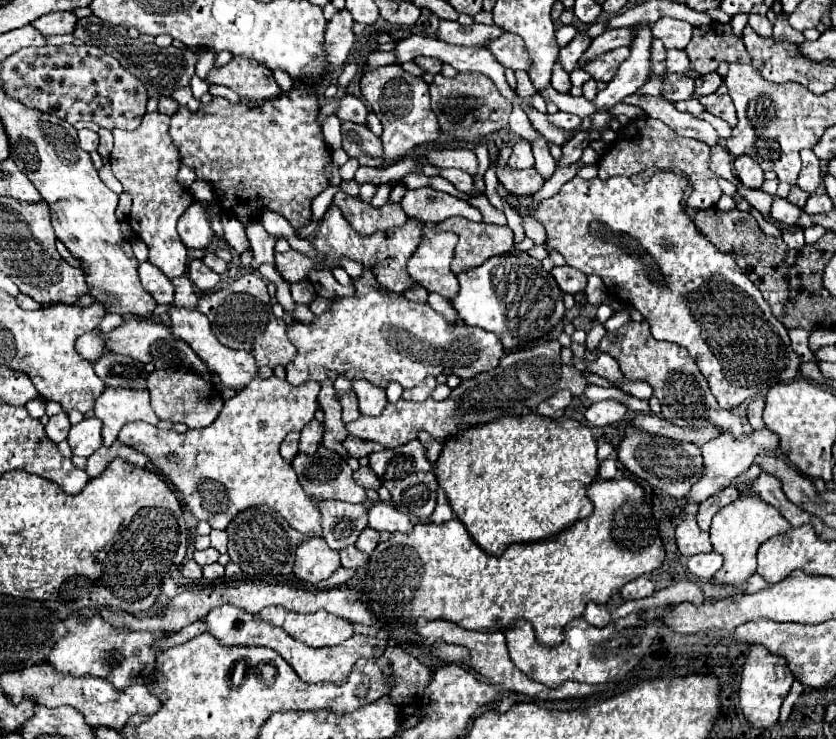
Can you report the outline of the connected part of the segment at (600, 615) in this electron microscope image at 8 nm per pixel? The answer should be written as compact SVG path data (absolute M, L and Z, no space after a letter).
M588 603L582 617L594 627L606 627L610 623L610 613L602 605L596 605L596 603Z

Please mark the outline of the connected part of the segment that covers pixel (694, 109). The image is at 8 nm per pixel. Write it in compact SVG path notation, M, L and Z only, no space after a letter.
M688 99L688 101L678 101L678 103L674 103L674 107L676 109L680 109L680 111L686 111L686 113L694 113L694 115L702 115L706 109L700 105L700 101L698 99Z

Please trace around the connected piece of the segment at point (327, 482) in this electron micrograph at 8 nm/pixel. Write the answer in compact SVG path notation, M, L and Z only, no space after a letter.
M320 445L314 455L298 453L292 461L292 469L296 471L298 481L306 489L306 493L318 501L324 501L324 499L338 499L338 501L348 501L348 503L366 503L368 501L366 491L354 483L352 469L348 467L348 463L336 451L330 451L324 445Z

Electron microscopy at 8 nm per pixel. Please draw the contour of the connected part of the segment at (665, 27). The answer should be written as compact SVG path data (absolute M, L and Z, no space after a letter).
M662 17L662 21L656 21L652 25L652 35L662 39L666 49L684 49L692 39L692 29L694 27L686 21Z

